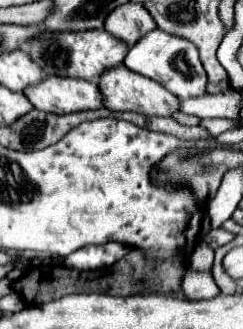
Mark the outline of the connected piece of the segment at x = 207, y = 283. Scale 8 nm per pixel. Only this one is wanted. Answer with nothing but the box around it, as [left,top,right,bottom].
[183,270,221,300]

